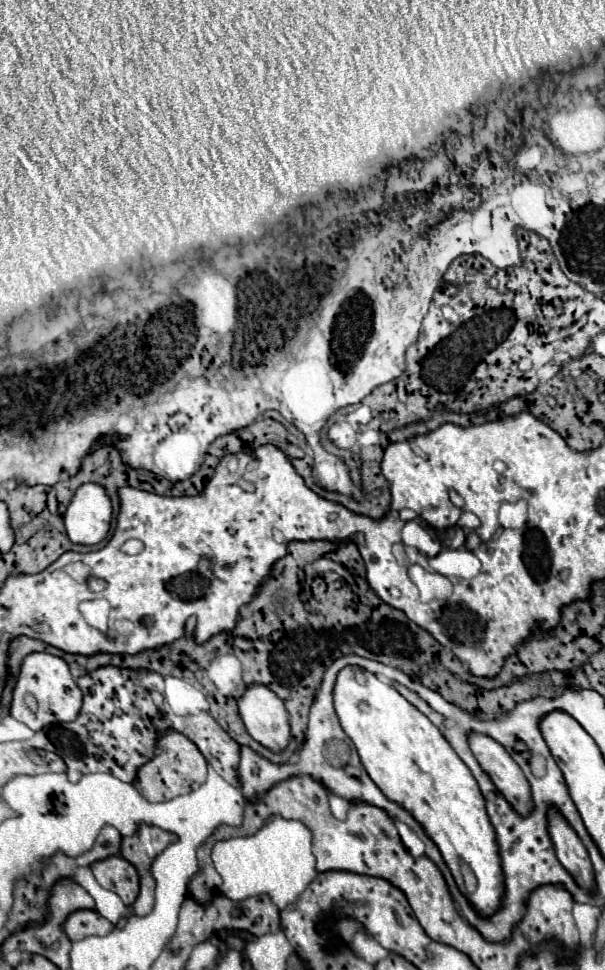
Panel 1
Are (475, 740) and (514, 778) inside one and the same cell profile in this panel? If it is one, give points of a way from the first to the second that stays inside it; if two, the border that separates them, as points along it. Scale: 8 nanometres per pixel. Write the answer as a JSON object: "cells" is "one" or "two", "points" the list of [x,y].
{"cells":"one","points":[[506,776]]}

